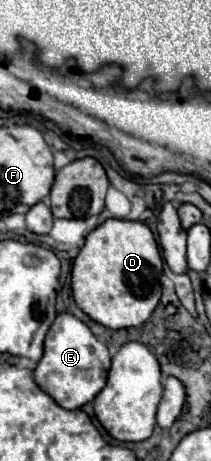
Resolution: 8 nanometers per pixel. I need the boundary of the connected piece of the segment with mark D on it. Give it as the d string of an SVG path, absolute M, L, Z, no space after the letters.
M105 220L87 236L85 246L81 248L81 252L77 254L73 262L71 290L73 290L75 304L97 324L103 324L111 330L131 328L131 326L141 326L143 322L147 322L151 312L159 304L161 272L163 272L163 260L159 254L159 246L147 224L131 222L131 220Z

